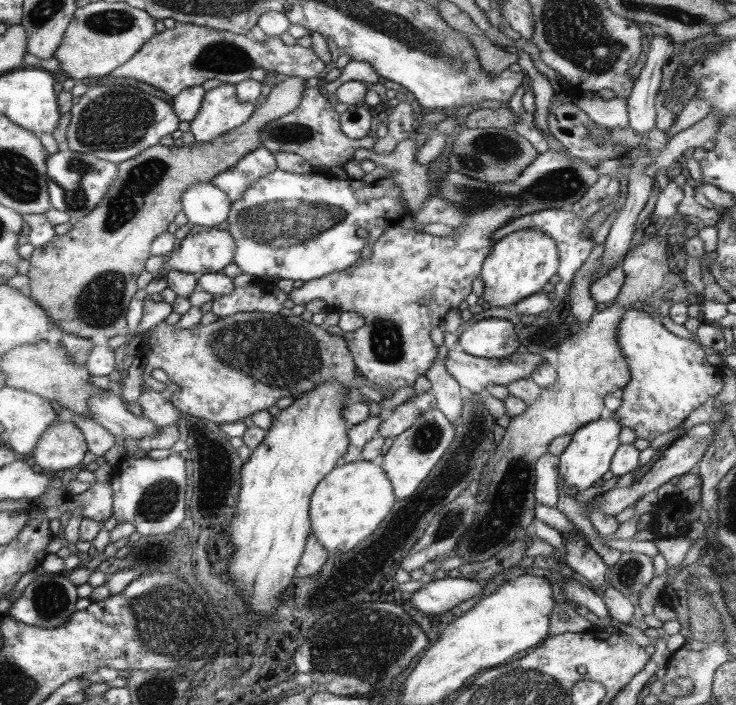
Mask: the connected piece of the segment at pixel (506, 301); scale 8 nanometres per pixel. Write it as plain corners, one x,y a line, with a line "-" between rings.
524,228
498,240
492,245
485,263
482,263
479,276
485,286
482,297
492,308
510,308
520,299
540,292
559,270
556,250
559,250
557,242
538,228

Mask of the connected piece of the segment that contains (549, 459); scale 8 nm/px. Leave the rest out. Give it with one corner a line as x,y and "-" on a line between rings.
549,452
536,462
534,469
535,490
538,502
556,507
558,504
558,456

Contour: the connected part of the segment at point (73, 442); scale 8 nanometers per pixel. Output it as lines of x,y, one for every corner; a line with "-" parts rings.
58,419
42,433
31,462
44,472
60,474
67,468
78,466
86,456
88,447
84,433
77,424

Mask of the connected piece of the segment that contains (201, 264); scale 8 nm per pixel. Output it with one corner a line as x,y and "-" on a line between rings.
194,225
189,234
178,244
178,248
167,256
167,260
162,263
156,277
166,278
166,274
170,270
178,270
178,272
197,276
210,272
223,272
226,266
233,263
233,257
236,255
236,244
229,233
228,230

